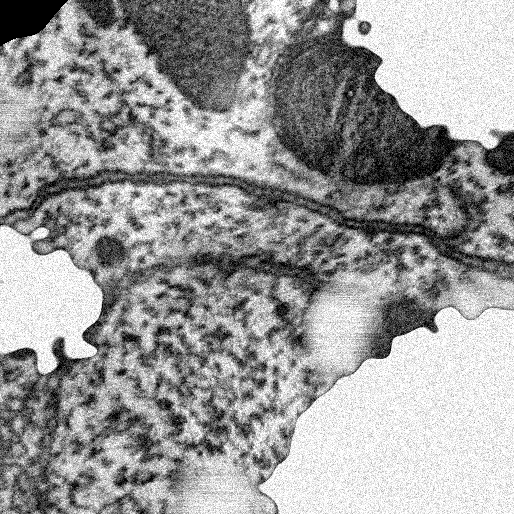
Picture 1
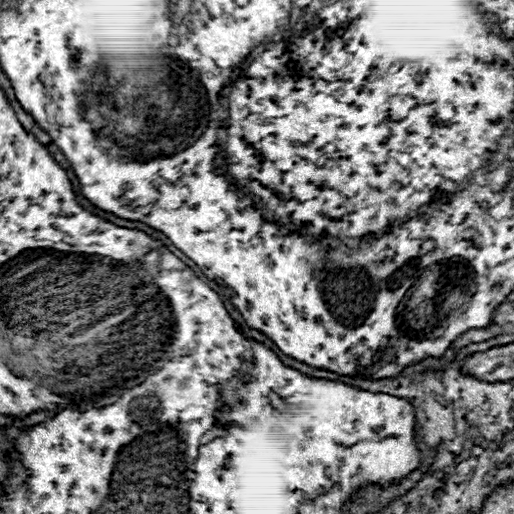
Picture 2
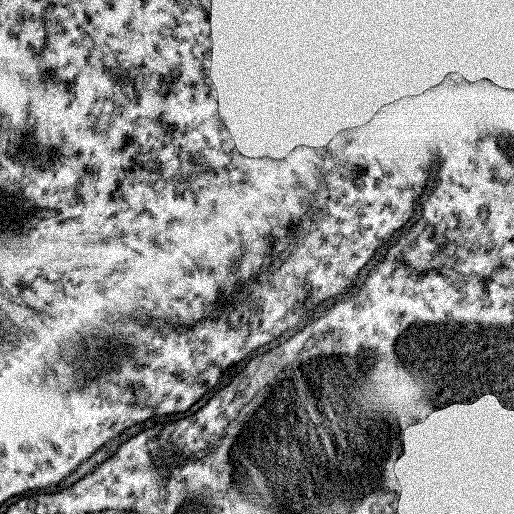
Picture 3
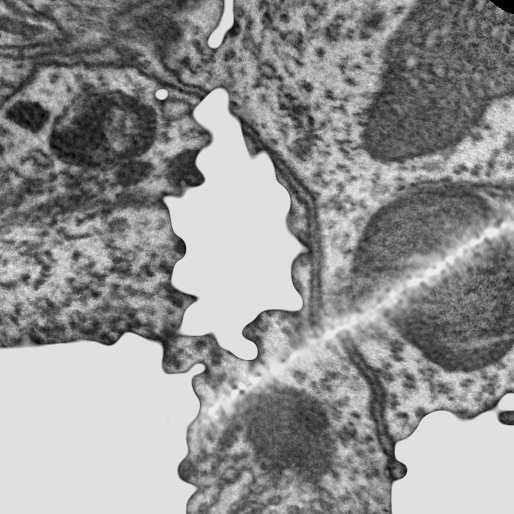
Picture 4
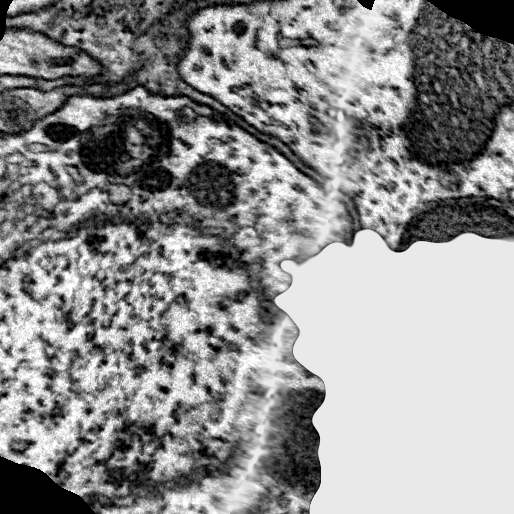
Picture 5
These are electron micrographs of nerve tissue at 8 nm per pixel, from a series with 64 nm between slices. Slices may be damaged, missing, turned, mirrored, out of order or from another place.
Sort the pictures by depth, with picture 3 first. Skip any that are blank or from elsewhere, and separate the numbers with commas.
3, 1, 4, 5, 2

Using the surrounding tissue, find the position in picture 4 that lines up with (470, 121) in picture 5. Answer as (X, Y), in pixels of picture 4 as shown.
(459, 112)

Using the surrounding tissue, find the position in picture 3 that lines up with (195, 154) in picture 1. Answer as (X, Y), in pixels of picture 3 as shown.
(378, 290)

